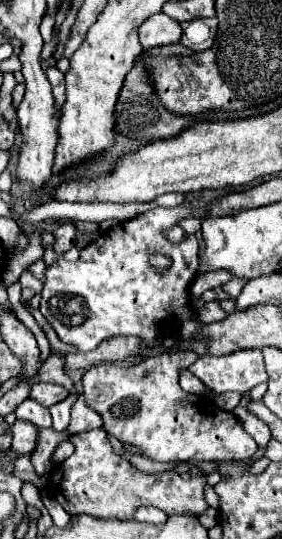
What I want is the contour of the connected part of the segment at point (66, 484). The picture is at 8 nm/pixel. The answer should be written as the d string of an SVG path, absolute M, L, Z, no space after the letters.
M103 428L73 434L69 442L75 446L75 452L61 464L61 470L57 472L59 478L55 500L65 508L71 518L89 514L93 518L131 520L139 506L155 506L169 516L201 516L209 508L203 494L205 476L193 476L191 480L183 480L173 470L159 474L141 472L113 452L107 432Z

